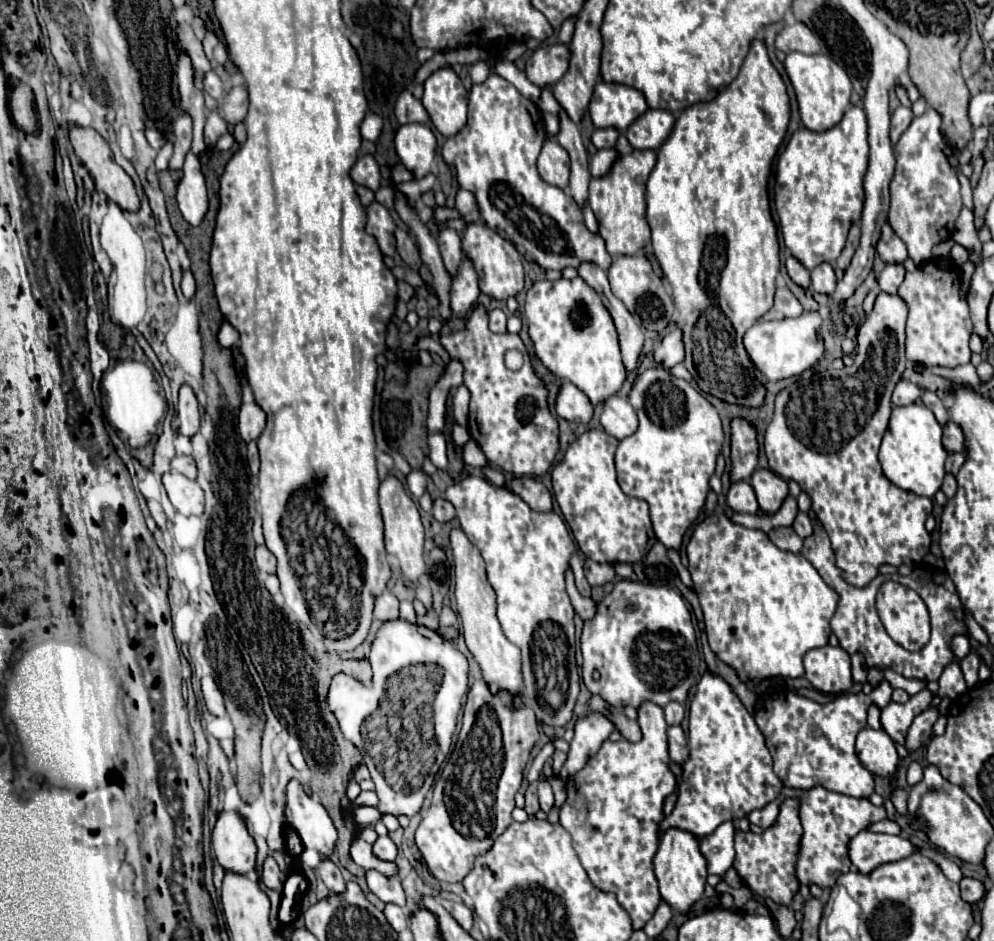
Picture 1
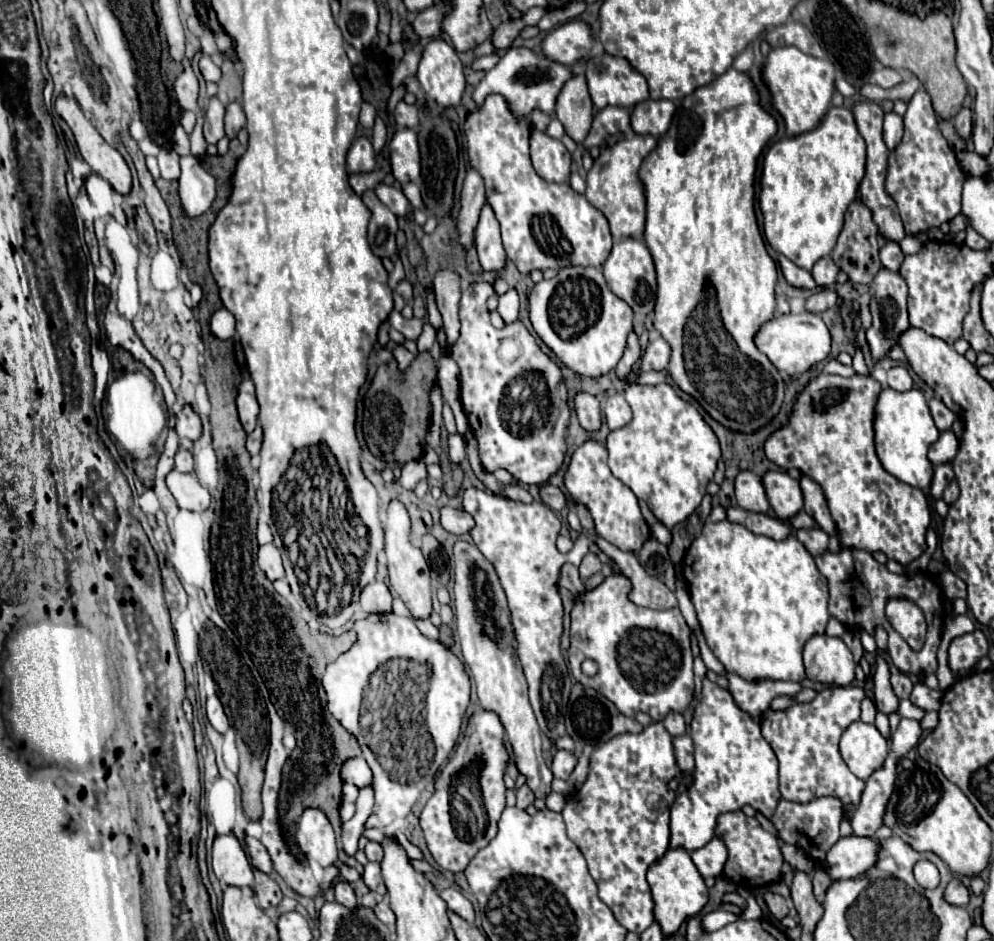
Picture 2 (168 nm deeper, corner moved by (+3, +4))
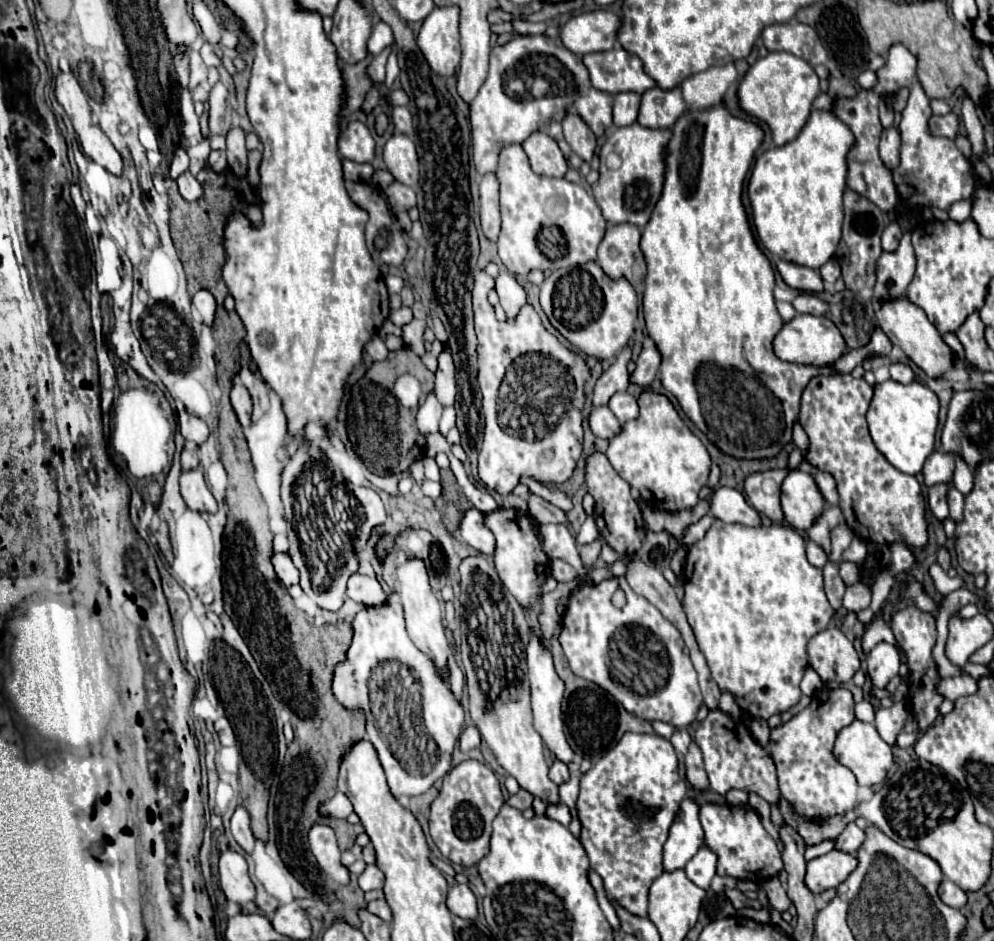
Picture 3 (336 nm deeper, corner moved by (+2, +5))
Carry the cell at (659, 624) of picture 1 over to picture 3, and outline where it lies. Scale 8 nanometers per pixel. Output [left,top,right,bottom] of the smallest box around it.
[560,576,702,728]

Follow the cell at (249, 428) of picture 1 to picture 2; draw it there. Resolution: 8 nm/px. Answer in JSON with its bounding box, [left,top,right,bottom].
[237,391,259,433]

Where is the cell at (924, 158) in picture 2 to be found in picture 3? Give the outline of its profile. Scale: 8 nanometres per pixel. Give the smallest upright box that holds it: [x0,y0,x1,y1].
[894,80,976,210]

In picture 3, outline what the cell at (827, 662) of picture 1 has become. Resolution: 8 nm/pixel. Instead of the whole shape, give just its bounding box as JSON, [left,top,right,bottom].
[808,626,860,682]

